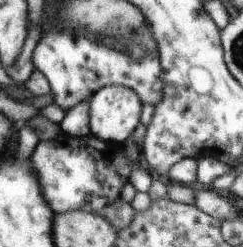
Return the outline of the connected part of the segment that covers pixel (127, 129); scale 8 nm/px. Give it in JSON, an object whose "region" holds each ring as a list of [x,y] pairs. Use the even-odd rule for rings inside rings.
{"region":[[[109,85],[91,99],[91,131],[104,141],[122,144],[140,125],[143,101],[136,90]]]}

